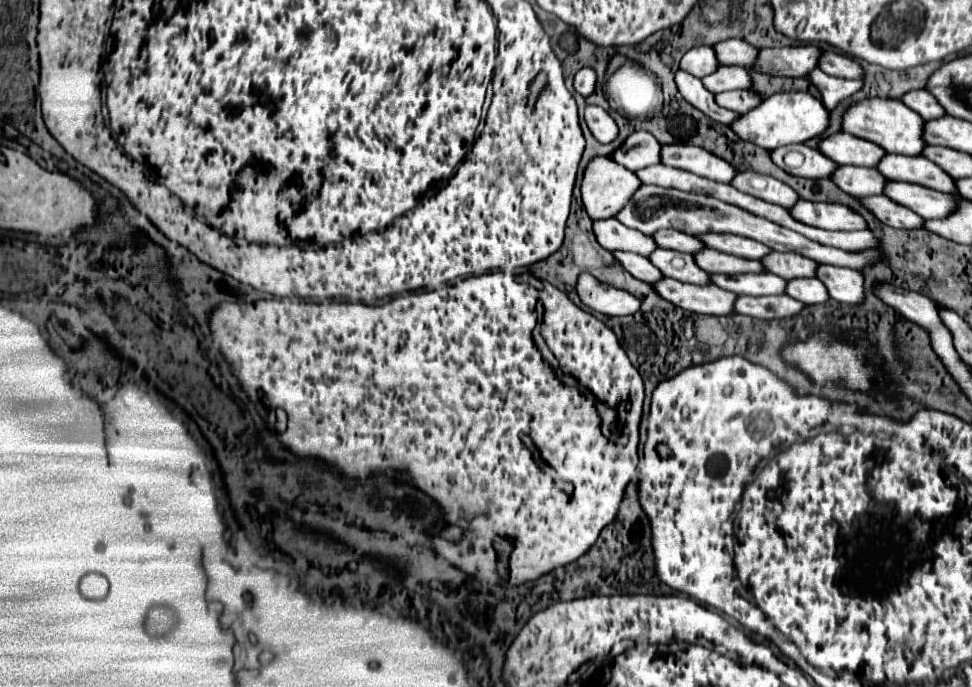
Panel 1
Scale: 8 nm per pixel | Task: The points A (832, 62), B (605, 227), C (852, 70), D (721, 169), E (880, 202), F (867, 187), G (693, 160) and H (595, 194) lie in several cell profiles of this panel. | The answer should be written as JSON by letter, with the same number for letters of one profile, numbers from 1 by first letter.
{"A":1,"B":2,"C":1,"D":3,"E":4,"F":5,"G":3,"H":6}

